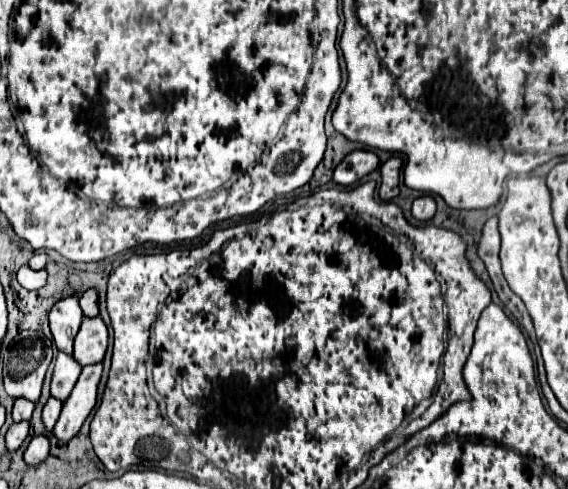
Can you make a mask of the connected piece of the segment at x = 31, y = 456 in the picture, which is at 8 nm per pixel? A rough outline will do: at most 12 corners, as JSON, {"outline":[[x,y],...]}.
{"outline":[[35,436],[23,454],[27,466],[49,456],[47,436]]}

